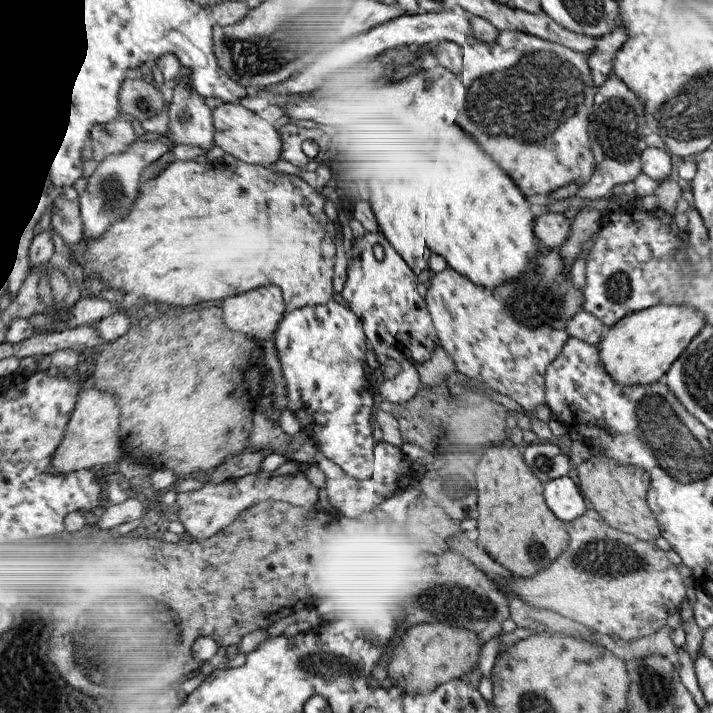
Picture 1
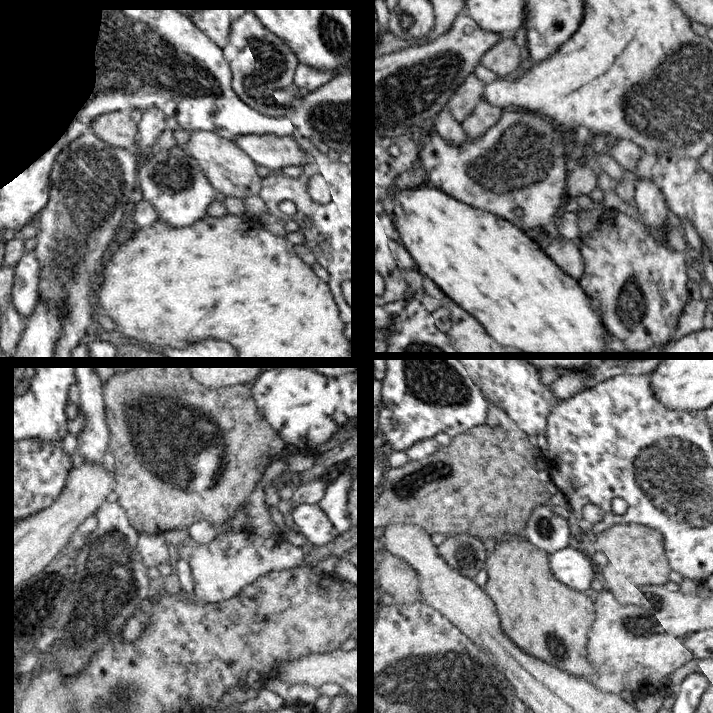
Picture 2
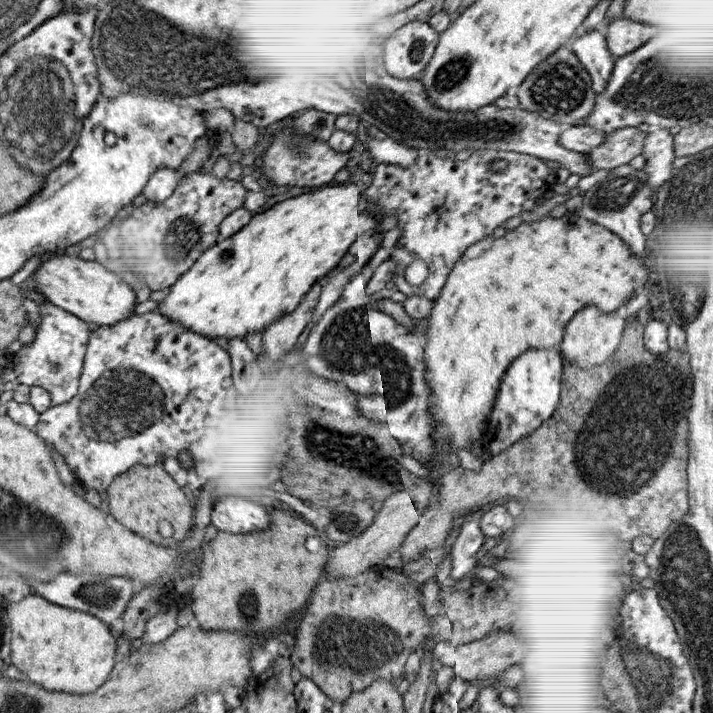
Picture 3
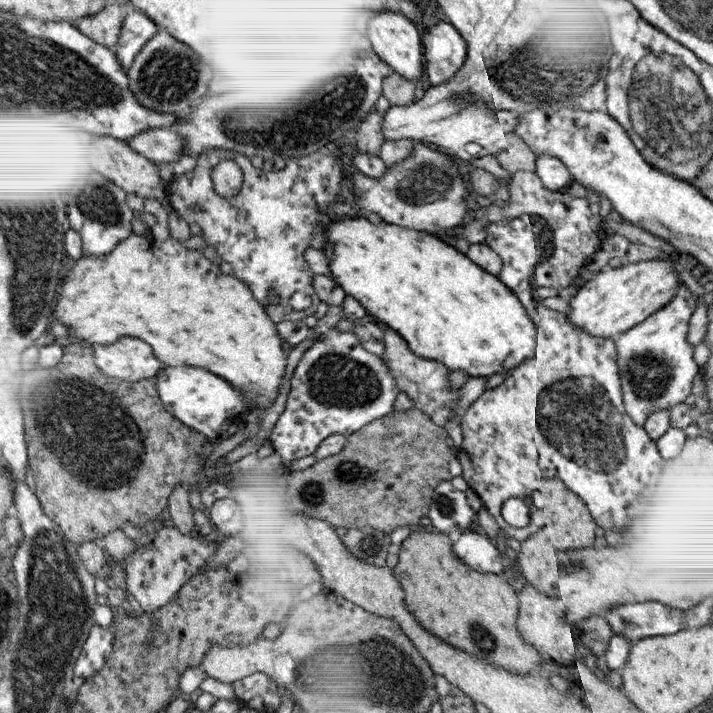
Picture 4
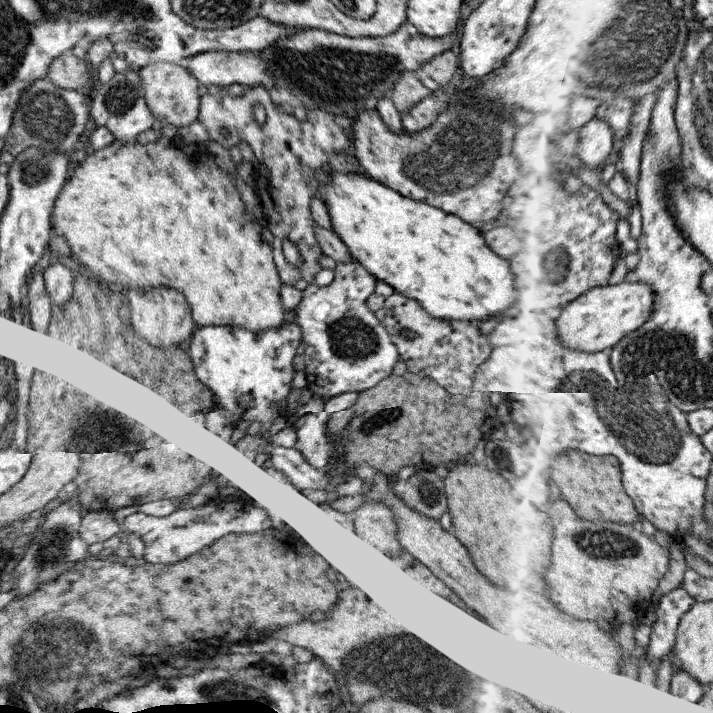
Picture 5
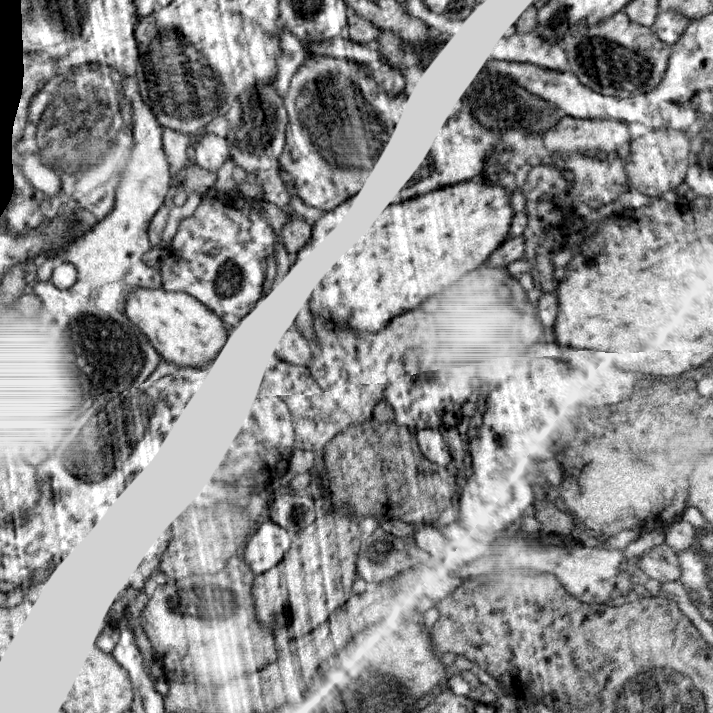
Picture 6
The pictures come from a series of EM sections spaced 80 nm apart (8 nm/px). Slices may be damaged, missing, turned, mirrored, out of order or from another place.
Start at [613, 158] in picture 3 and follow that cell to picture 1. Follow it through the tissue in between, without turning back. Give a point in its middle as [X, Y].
[241, 133]

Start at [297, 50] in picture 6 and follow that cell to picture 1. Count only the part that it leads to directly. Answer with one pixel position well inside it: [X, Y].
[600, 64]

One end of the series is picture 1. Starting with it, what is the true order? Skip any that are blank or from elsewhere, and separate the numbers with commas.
1, 6, 5, 2, 4, 3

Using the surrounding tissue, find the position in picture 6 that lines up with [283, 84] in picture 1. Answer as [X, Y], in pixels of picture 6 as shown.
[607, 105]

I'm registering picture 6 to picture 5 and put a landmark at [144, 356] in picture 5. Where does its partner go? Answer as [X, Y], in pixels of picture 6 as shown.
[620, 412]

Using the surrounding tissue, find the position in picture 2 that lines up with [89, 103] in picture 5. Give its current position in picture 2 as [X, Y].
[141, 167]

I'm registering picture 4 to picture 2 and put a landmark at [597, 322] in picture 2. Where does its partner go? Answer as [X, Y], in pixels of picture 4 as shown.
[513, 316]

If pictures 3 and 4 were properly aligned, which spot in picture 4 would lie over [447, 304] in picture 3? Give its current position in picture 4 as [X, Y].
[269, 331]

